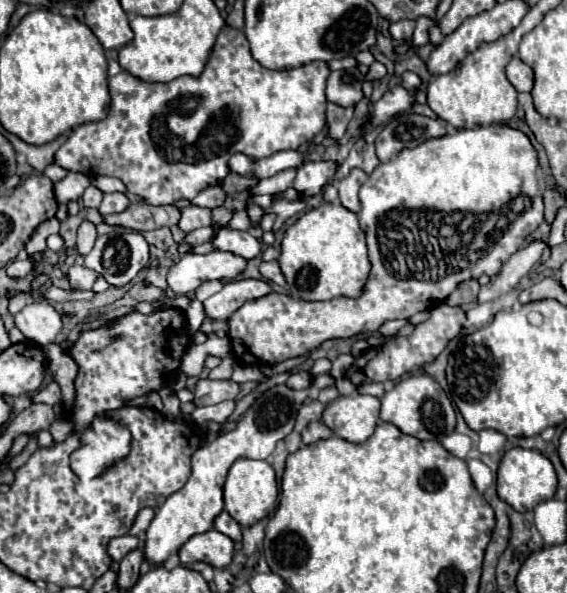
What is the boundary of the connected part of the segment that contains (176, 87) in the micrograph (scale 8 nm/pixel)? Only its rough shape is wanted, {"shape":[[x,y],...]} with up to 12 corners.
{"shape":[[222,27],[198,77],[108,79],[66,171],[150,205],[326,127],[324,61],[272,71]]}

